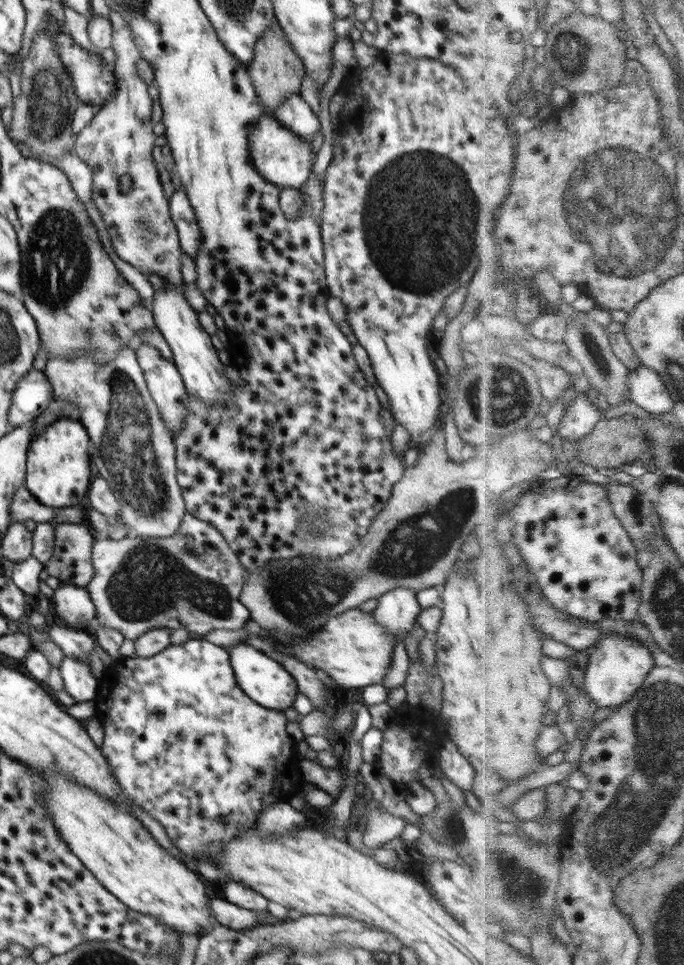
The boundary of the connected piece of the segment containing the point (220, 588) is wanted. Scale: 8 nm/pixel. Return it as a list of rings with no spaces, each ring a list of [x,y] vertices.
[[[188,512],[182,518],[179,530],[170,537],[127,537],[120,541],[99,537],[92,546],[92,566],[94,566],[94,577],[86,585],[85,589],[89,592],[92,602],[94,602],[94,608],[96,608],[93,624],[106,626],[106,628],[114,628],[133,641],[140,637],[140,635],[148,632],[148,630],[158,627],[170,626],[172,630],[184,627],[190,632],[196,632],[196,634],[206,634],[206,632],[218,629],[240,629],[251,618],[249,610],[238,600],[242,588],[244,588],[244,576],[246,575],[246,570],[241,565],[238,555],[229,548],[223,535],[216,527],[213,527],[209,522],[192,516]]]

